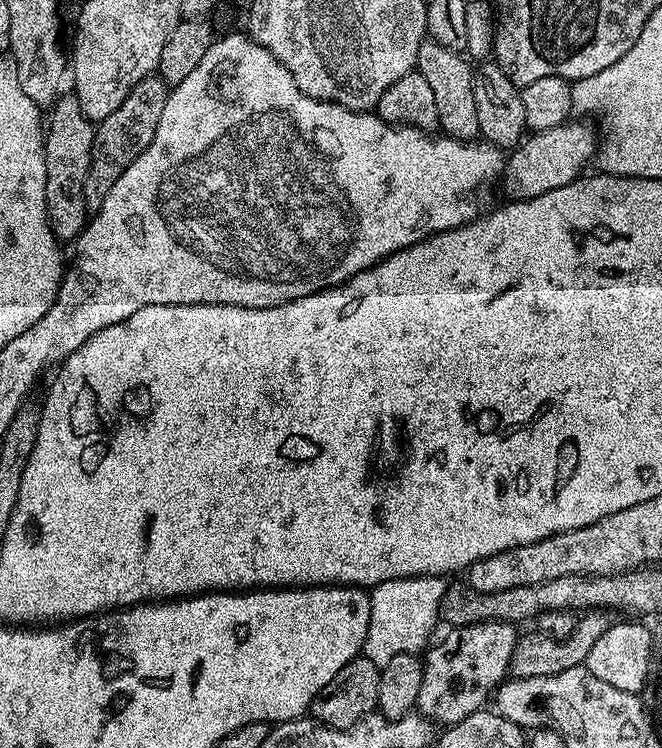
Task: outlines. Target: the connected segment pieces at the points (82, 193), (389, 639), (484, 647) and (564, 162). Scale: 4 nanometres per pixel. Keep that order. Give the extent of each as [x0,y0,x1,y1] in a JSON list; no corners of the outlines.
[[44,94,96,241],[362,576,449,666],[415,620,518,726],[502,124,598,201]]

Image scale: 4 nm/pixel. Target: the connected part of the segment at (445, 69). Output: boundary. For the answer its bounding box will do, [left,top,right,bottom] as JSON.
[415,38,480,141]

